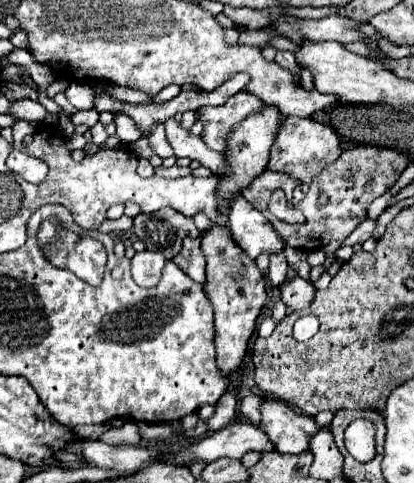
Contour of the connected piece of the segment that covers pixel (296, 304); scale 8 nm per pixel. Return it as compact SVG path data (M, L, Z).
M290 277L290 279L284 279L284 283L280 285L280 297L290 309L300 311L310 305L314 297L314 287L302 277Z

